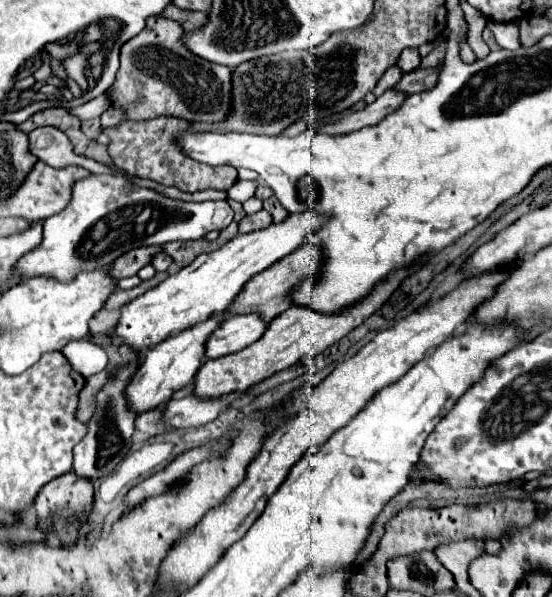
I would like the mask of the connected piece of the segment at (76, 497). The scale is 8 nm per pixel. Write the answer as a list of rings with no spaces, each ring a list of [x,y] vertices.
[[[67,472],[65,476],[57,476],[57,480],[51,480],[41,488],[41,492],[35,496],[35,508],[41,528],[47,532],[49,544],[71,544],[79,538],[77,534],[77,522],[79,518],[91,508],[93,504],[93,482],[79,478],[75,472]]]

